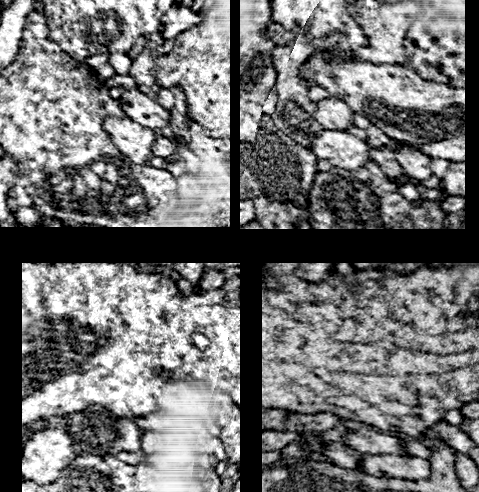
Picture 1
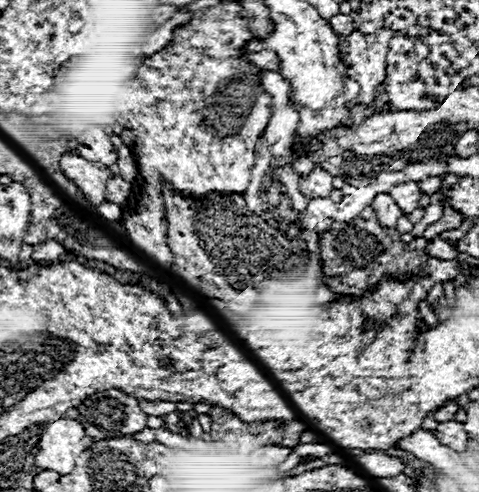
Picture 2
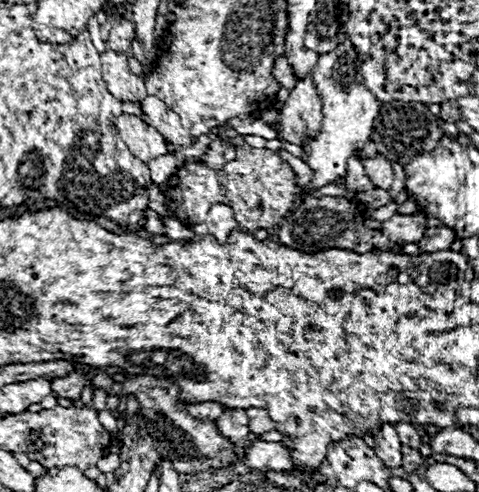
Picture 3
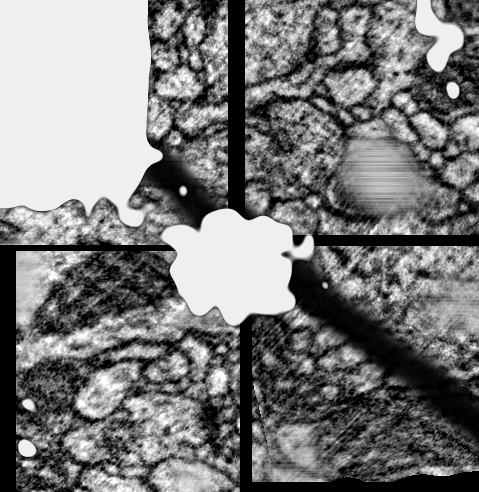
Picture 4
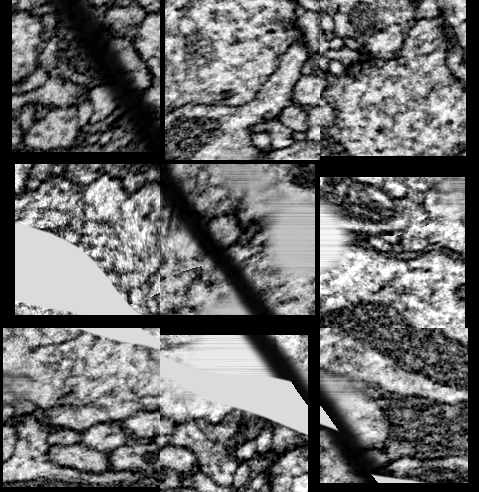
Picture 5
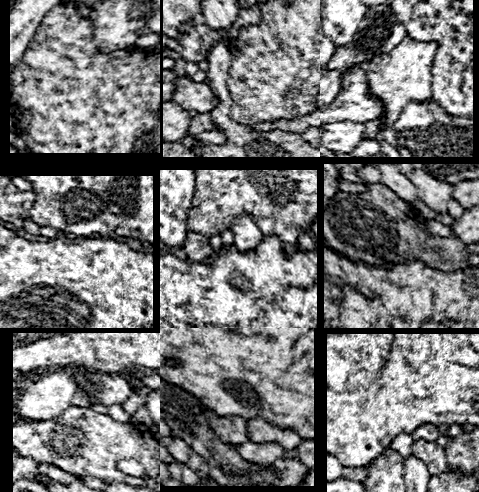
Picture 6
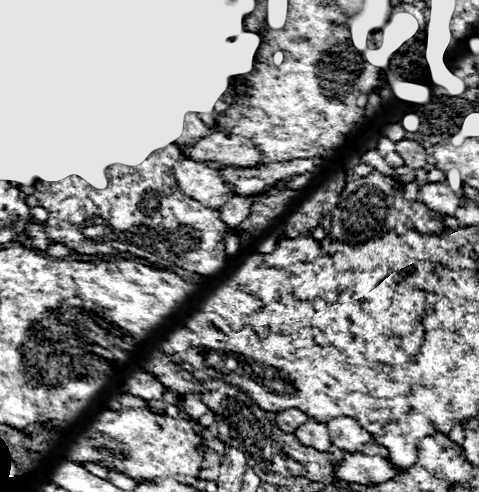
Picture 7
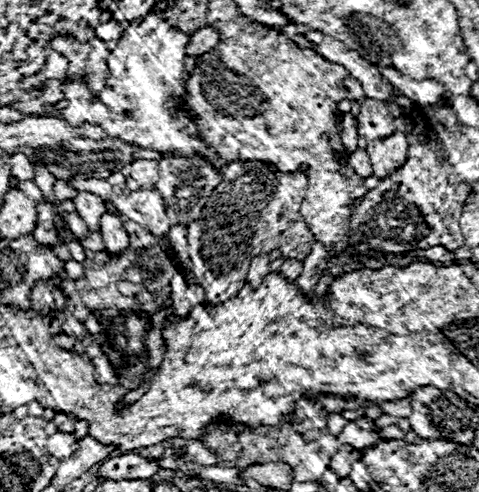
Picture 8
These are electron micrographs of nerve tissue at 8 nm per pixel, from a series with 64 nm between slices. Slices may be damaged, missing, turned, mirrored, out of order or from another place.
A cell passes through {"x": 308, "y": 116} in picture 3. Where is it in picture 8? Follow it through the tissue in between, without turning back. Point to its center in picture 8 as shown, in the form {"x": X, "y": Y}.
{"x": 145, "y": 173}

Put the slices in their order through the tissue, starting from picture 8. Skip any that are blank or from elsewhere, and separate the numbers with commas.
8, 2, 1, 5, 6, 4, 7, 3

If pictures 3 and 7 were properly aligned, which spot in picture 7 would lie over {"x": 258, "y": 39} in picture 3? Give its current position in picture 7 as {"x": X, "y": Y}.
{"x": 349, "y": 76}

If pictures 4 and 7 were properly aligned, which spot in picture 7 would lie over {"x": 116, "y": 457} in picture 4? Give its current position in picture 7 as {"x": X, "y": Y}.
{"x": 108, "y": 467}

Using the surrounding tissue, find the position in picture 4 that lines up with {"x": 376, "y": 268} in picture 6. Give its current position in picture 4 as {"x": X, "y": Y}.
{"x": 369, "y": 228}

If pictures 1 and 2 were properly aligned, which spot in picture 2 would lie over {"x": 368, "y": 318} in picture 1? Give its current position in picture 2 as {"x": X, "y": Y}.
{"x": 344, "y": 338}

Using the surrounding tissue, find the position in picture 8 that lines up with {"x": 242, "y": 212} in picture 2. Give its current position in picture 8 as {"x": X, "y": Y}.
{"x": 233, "y": 176}

